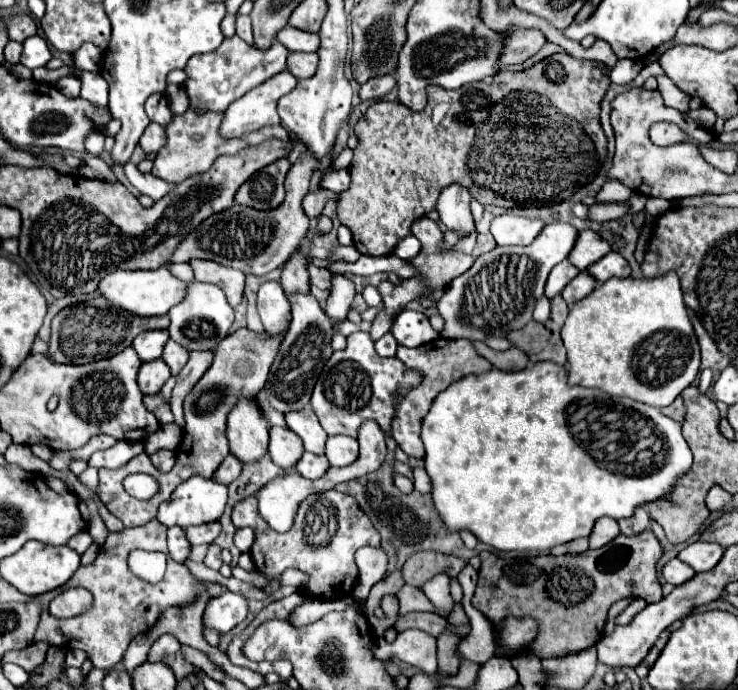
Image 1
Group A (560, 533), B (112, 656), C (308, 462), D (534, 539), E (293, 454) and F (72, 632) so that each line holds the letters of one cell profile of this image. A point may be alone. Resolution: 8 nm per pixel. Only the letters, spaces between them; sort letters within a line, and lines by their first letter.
A D
B F
C
E

